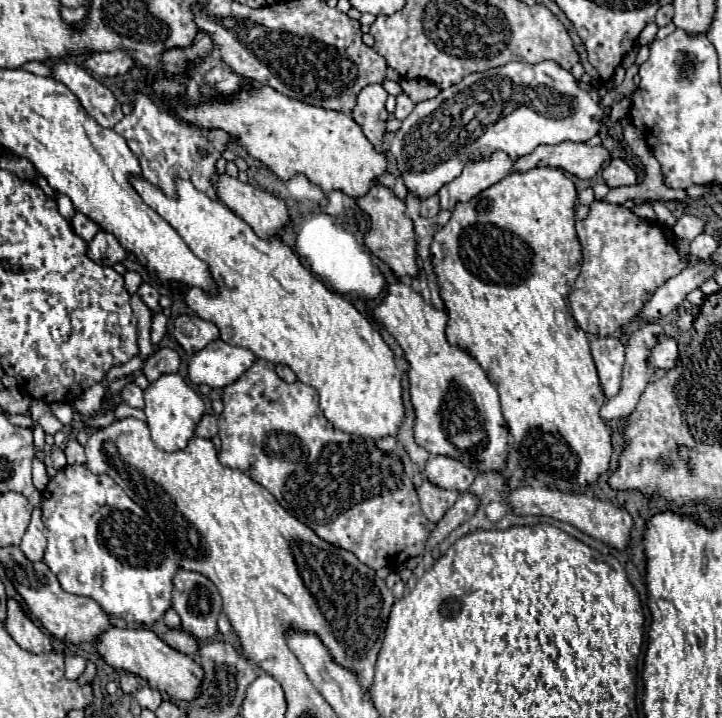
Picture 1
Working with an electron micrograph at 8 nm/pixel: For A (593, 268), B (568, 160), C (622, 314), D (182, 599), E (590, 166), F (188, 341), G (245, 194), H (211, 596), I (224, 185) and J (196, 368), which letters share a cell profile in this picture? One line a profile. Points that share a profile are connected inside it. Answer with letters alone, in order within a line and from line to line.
A C
B E
D H
F
G I
J

